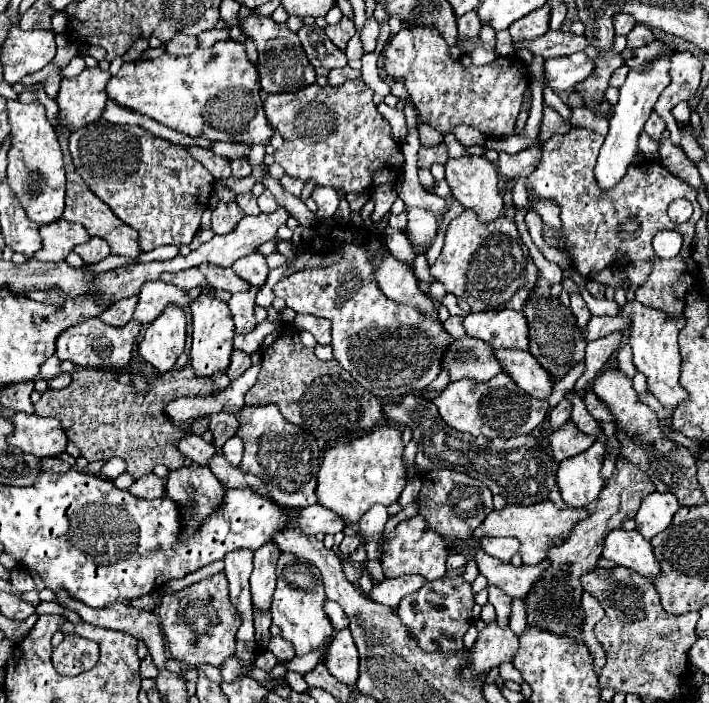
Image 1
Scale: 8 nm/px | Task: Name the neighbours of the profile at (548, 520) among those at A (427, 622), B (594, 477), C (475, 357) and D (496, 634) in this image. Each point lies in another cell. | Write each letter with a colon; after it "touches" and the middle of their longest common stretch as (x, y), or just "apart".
A: apart
B: touches (575, 506)
C: apart
D: apart

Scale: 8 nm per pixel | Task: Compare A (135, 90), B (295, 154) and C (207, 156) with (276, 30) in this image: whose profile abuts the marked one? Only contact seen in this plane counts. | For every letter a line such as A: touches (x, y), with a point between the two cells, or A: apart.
A: touches (258, 80)
B: touches (289, 92)
C: apart

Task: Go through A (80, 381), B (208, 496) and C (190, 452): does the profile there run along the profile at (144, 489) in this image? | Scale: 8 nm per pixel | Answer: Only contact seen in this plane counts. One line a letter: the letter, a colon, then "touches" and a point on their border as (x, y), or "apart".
A: touches (144, 475)
B: touches (165, 487)
C: apart

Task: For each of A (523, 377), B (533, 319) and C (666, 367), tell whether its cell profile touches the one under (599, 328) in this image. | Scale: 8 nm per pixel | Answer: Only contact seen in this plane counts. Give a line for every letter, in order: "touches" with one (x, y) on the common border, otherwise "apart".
A: apart
B: touches (584, 336)
C: touches (627, 317)

